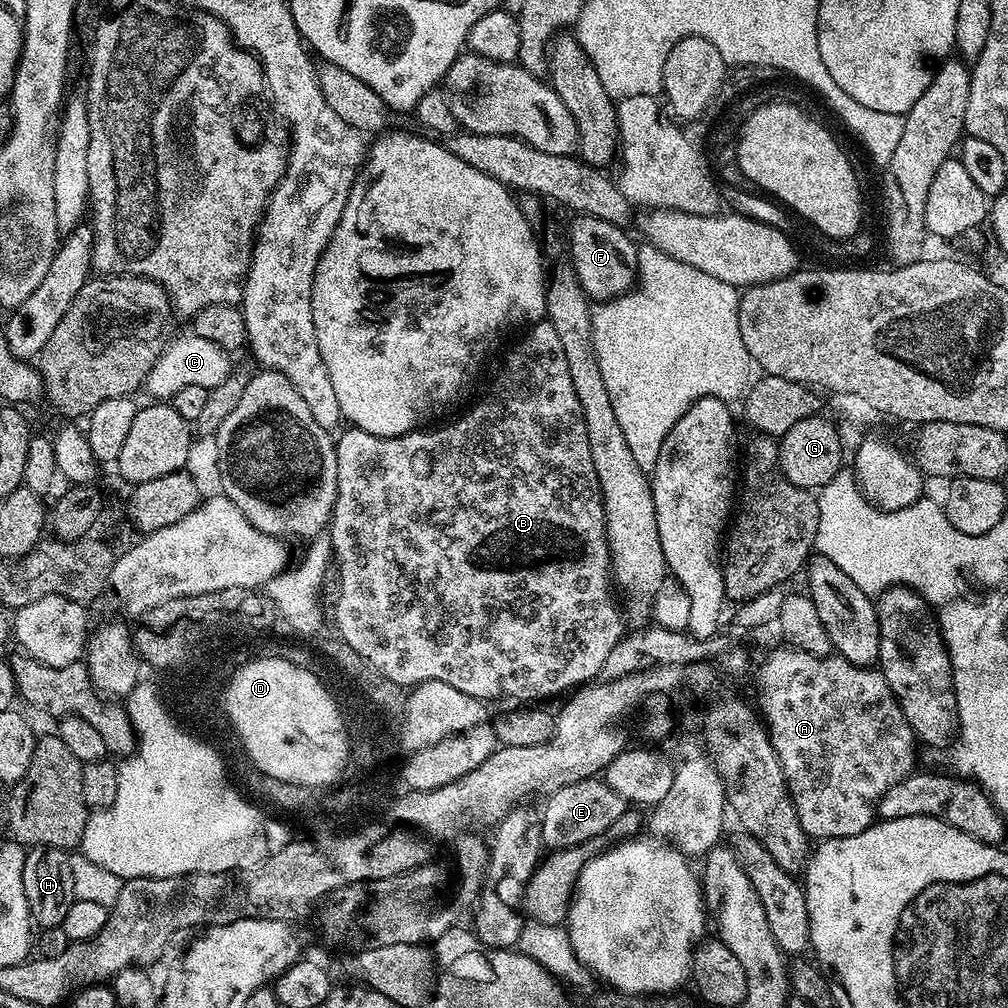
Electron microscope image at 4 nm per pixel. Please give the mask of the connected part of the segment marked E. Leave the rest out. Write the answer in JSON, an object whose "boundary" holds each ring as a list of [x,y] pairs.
{"boundary":[[[603,778],[570,782],[570,786],[562,786],[545,800],[548,801],[542,807],[540,826],[543,847],[548,850],[573,848],[587,840],[599,841],[630,808],[622,794],[618,794],[618,790],[610,787]]]}

